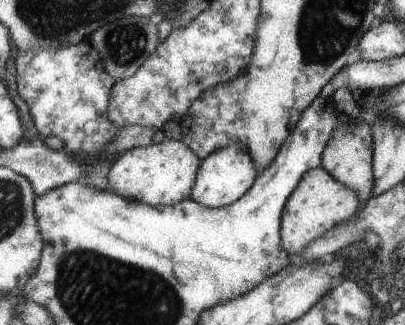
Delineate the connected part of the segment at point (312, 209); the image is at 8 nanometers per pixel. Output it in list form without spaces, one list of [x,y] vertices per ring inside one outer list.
[[[323,166],[309,170],[286,203],[281,220],[281,241],[290,254],[303,254],[313,240],[326,235],[339,224],[344,224],[362,209],[354,189],[338,182]]]

